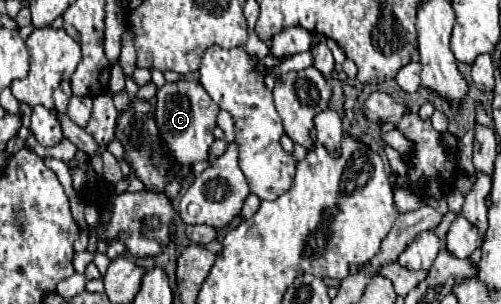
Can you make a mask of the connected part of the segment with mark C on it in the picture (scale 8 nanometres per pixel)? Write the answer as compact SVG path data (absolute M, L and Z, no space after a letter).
M180 79L174 83L166 83L158 89L156 95L156 121L164 141L168 143L172 155L182 165L192 165L196 161L208 159L208 149L214 141L214 127L220 107L210 99L206 89L198 81Z

